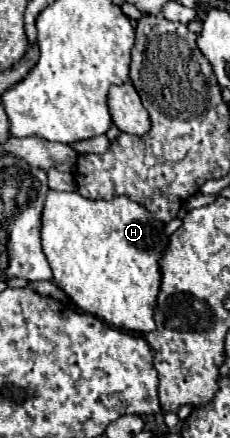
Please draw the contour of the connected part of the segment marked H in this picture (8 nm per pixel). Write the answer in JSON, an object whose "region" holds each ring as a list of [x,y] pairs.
{"region":[[[50,190],[42,214],[42,246],[56,284],[76,302],[76,306],[114,328],[148,334],[156,328],[154,306],[162,278],[158,260],[170,242],[164,228],[164,222],[154,218],[144,206],[128,196],[116,196],[112,200],[88,200],[78,192]]]}

